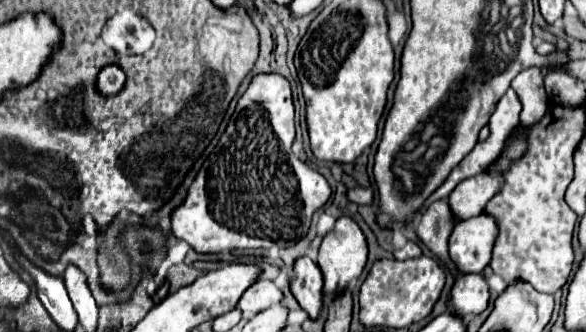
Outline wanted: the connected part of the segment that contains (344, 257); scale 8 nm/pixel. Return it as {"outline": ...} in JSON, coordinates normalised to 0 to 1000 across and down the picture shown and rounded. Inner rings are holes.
{"outline":[[[578,654],[572,684],[551,714],[541,762],[541,798],[555,834],[555,864],[551,864],[555,895],[565,901],[568,889],[596,864],[596,852],[616,828],[616,816],[623,810],[623,792],[626,792],[626,726],[619,696],[599,654]]]}

